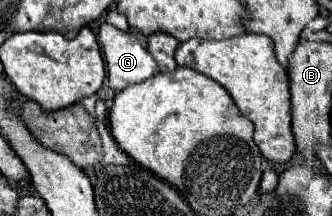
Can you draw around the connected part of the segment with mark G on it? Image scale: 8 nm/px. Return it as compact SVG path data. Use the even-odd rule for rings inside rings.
M103 24L99 28L99 44L107 60L107 78L113 90L123 90L157 74L157 62L131 32Z

